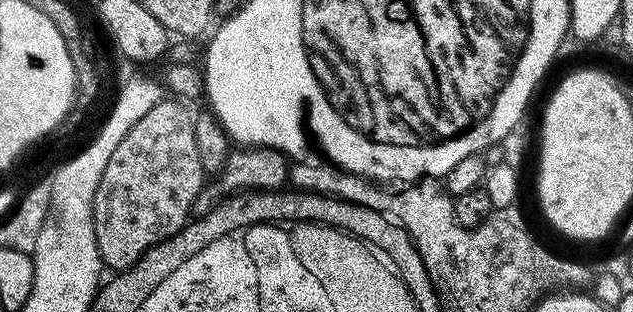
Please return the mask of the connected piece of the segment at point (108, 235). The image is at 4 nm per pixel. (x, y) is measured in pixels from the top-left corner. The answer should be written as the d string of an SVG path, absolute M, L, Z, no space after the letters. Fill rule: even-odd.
M177 100L155 104L155 108L119 140L119 148L111 152L111 160L107 160L107 168L103 168L103 180L99 180L93 201L93 223L101 261L108 269L110 266L110 271L120 272L134 266L152 246L176 236L190 221L195 200L205 189L207 175L195 144L194 115L180 105L184 106Z

